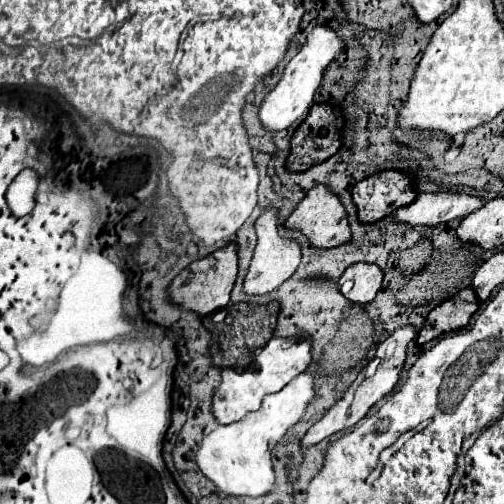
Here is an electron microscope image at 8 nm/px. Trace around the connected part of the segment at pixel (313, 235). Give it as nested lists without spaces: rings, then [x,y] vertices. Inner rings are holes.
[[[316,185],[316,187],[312,187],[306,193],[306,197],[302,199],[302,203],[296,207],[296,211],[288,217],[286,227],[300,229],[302,233],[308,235],[310,245],[312,247],[320,247],[320,249],[338,247],[342,243],[348,243],[348,239],[352,239],[346,207],[342,205],[342,199],[334,191],[330,191],[328,185]]]

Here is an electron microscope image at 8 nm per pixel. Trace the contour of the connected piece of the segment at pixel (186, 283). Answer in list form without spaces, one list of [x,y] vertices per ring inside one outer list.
[[[228,243],[222,249],[216,249],[214,253],[210,253],[204,259],[194,261],[192,265],[188,265],[172,283],[170,283],[170,299],[178,305],[182,305],[184,309],[190,309],[194,313],[200,315],[208,315],[220,307],[226,307],[230,301],[230,291],[234,287],[238,275],[238,245],[236,243]]]

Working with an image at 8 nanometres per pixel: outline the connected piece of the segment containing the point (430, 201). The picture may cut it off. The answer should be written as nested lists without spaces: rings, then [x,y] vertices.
[[[462,191],[420,193],[410,205],[400,207],[394,215],[402,223],[434,227],[458,217],[466,217],[472,211],[484,207],[484,199],[478,195],[466,195]]]

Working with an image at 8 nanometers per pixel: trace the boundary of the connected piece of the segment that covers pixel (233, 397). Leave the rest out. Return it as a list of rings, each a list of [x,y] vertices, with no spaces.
[[[272,337],[266,347],[256,351],[252,365],[236,371],[222,371],[222,385],[218,387],[212,403],[212,413],[218,423],[240,421],[246,413],[260,409],[260,403],[266,395],[280,391],[296,375],[304,373],[312,363],[312,345],[308,339],[300,337]]]

